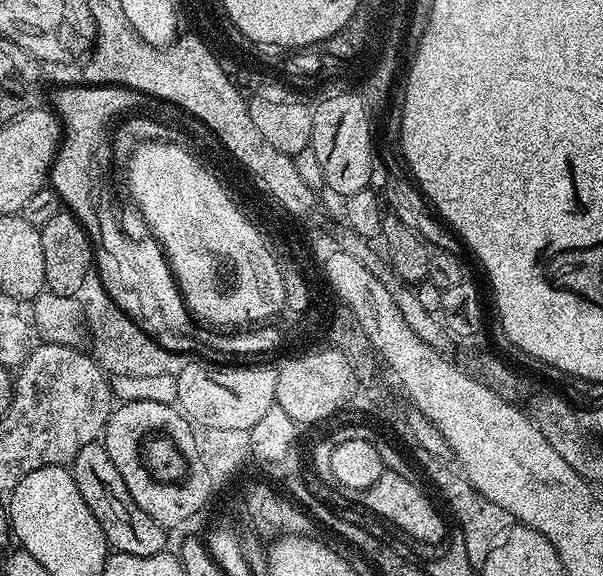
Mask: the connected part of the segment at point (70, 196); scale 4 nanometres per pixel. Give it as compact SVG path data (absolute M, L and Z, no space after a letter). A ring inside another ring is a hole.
M77 82L69 88L60 88L52 96L50 107L60 117L62 135L60 147L56 149L56 156L52 159L50 186L60 195L61 205L72 215L80 219L80 225L88 232L93 240L96 232L100 231L102 222L100 216L104 214L106 206L106 188L110 185L108 175L114 170L112 159L112 133L114 122L119 121L125 114L131 113L136 104L138 93L134 88L121 88L118 84L86 84Z

